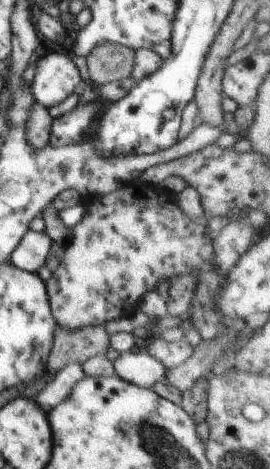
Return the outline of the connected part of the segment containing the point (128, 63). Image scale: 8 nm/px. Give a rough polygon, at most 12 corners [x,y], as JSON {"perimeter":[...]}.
{"perimeter":[[98,43],[86,57],[93,84],[130,77],[134,49]]}

